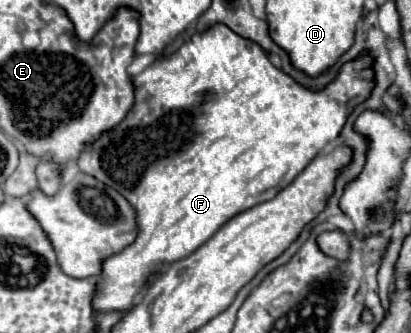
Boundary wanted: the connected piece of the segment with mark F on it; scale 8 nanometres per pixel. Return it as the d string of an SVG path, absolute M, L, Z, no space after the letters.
M214 24L202 32L192 34L190 40L186 40L174 54L170 56L162 56L158 58L154 64L150 64L148 68L144 68L136 78L134 78L134 86L136 86L136 102L132 106L132 110L128 112L126 120L122 120L114 130L110 130L108 134L102 134L102 138L98 138L90 150L84 150L78 158L78 168L90 176L94 176L96 180L104 182L106 186L118 190L134 208L136 208L136 218L138 218L138 228L140 234L136 238L134 244L130 244L128 248L124 248L122 252L110 256L104 260L102 264L102 278L98 282L98 294L94 298L94 310L96 312L108 312L108 310L128 310L132 308L132 296L144 288L146 278L152 272L162 270L164 266L182 260L184 256L192 254L200 244L204 244L222 224L226 224L232 216L260 204L266 200L272 200L272 196L276 196L280 190L284 190L318 154L318 150L326 148L330 142L334 142L338 138L338 134L342 132L346 118L350 116L350 112L354 110L356 104L362 104L364 100L368 100L368 96L372 94L372 76L368 76L368 60L350 60L346 64L342 64L340 72L336 74L336 78L326 84L322 90L314 92L302 84L298 84L292 76L288 76L286 72L282 72L280 68L276 68L268 54L264 52L264 48L260 48L260 44L256 44L254 40L244 40L244 36L236 36L236 32L232 32L226 24Z

